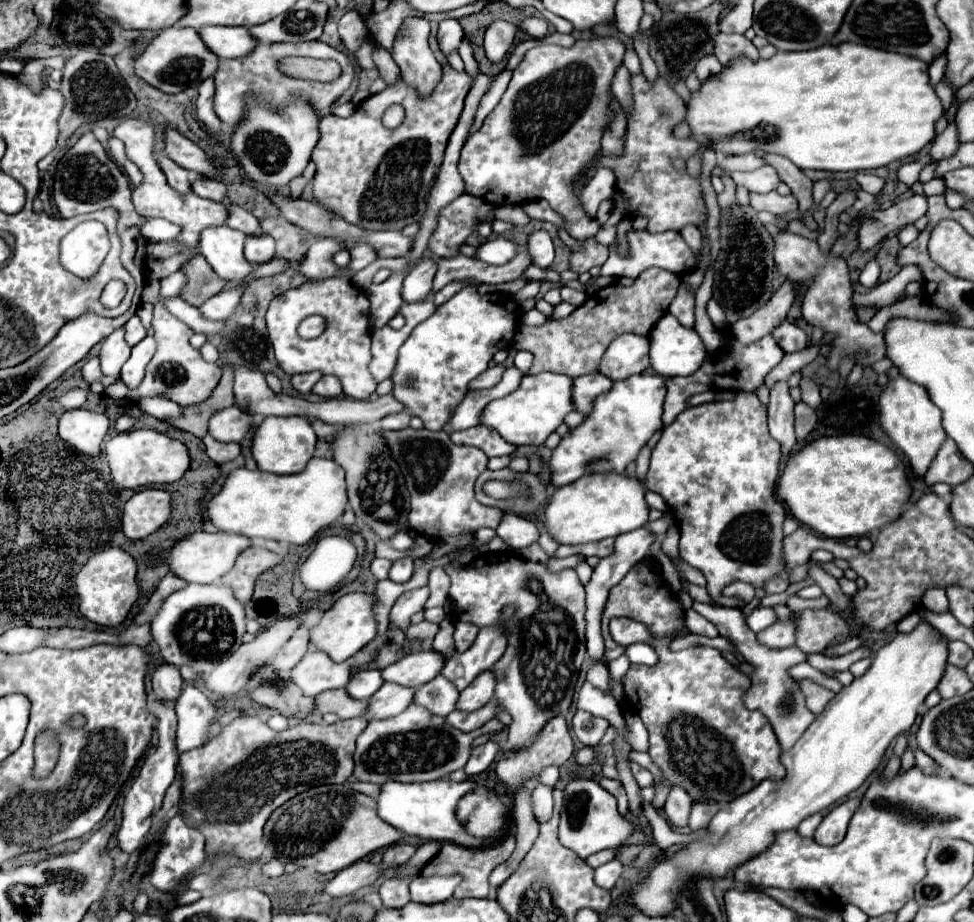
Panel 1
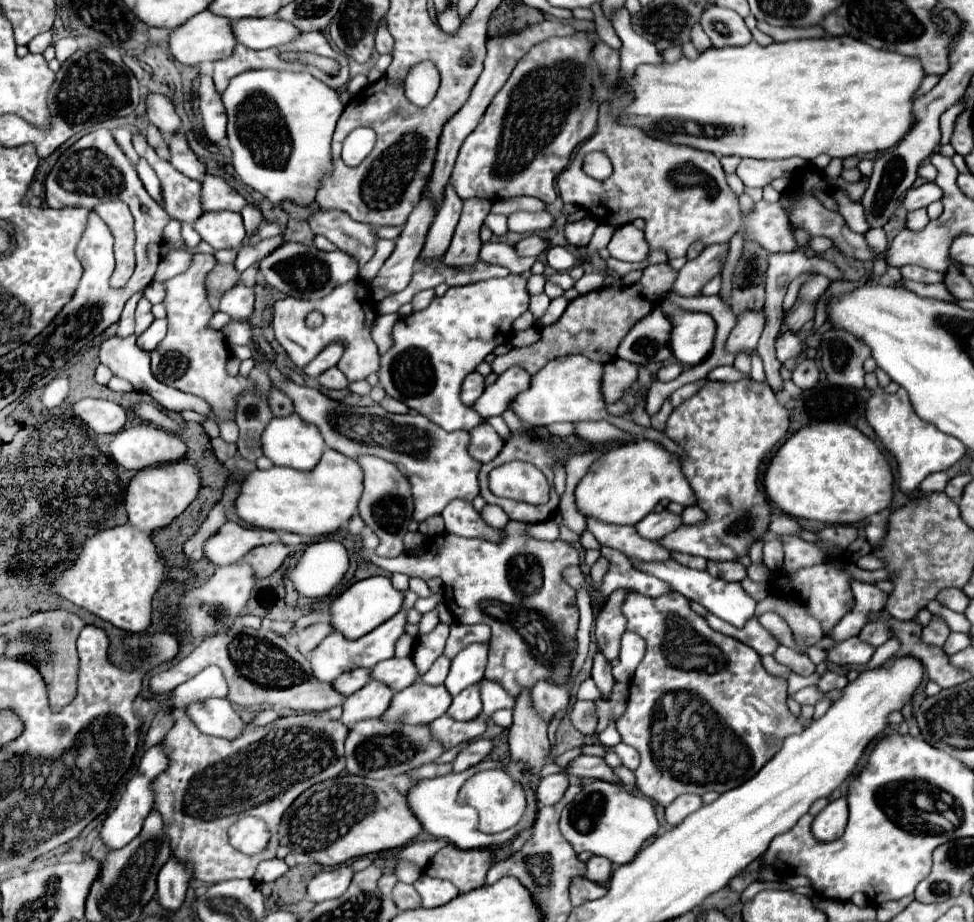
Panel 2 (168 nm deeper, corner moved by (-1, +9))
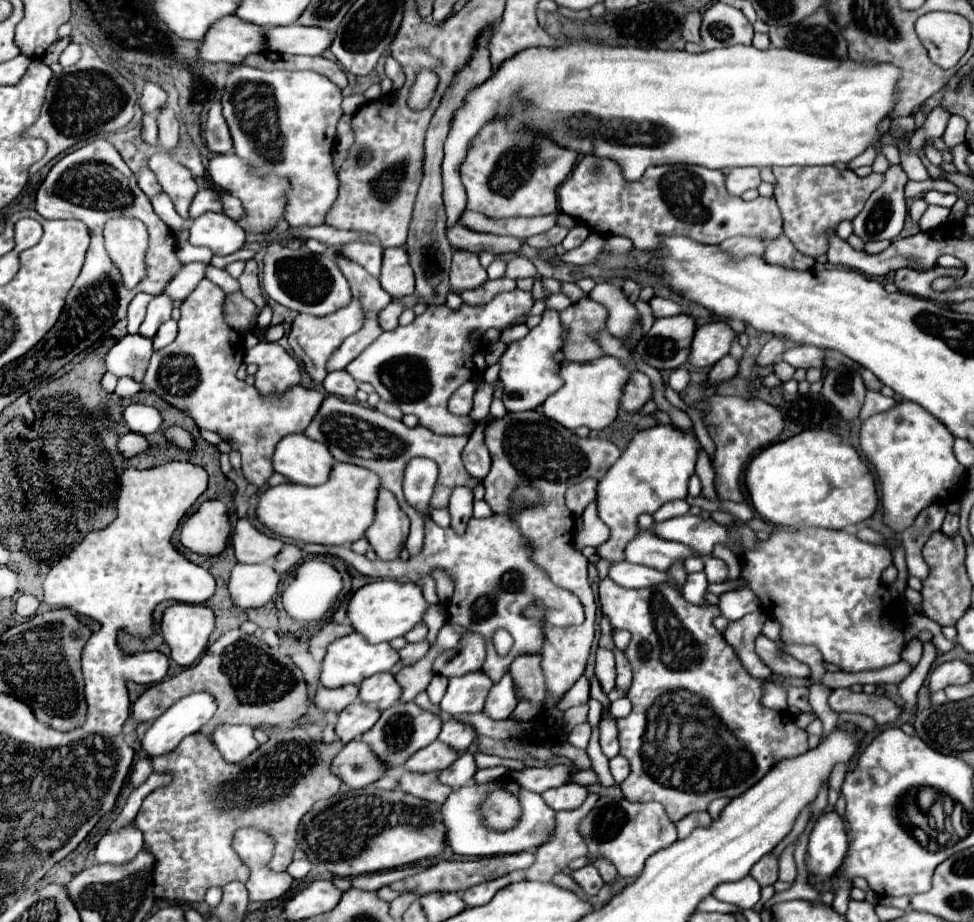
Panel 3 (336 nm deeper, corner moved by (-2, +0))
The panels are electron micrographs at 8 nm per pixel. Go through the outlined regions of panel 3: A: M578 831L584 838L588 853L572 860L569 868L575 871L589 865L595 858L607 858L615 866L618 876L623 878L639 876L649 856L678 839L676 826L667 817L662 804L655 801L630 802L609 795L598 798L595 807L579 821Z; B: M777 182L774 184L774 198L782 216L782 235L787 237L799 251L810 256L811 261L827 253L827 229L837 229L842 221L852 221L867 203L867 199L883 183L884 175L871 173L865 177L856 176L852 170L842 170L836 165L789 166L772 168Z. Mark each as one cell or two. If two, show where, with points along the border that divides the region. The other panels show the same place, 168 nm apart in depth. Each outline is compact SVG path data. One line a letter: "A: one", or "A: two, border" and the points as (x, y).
A: one
B: one

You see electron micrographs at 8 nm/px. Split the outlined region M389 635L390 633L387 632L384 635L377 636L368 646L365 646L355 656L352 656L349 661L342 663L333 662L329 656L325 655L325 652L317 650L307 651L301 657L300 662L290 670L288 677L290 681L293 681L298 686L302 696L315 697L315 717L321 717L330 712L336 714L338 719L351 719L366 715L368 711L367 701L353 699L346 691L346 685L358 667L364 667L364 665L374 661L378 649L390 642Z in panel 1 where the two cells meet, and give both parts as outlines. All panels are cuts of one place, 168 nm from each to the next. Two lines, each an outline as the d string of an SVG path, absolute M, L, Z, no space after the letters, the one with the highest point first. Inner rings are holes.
M390 633L377 636L368 646L352 656L349 661L335 663L325 652L307 651L299 663L290 670L290 681L298 686L302 696L317 697L331 689L346 688L353 672L374 661L380 647L390 642Z
M346 688L331 689L315 697L315 717L331 712L338 719L351 719L365 716L367 711L367 701L353 699Z

